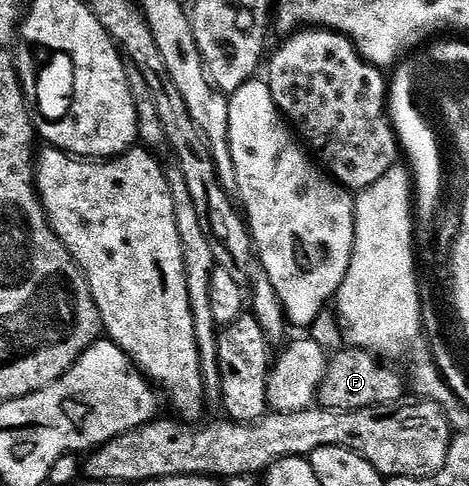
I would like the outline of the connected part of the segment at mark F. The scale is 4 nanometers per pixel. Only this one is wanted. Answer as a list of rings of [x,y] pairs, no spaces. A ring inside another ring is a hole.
[[[344,347],[337,357],[333,356],[328,362],[328,374],[324,376],[324,382],[320,387],[319,402],[323,405],[325,409],[375,409],[378,405],[391,405],[393,403],[399,403],[405,400],[406,393],[404,393],[404,385],[406,389],[406,377],[399,373],[396,369],[391,369],[391,364],[385,363],[381,358],[377,357],[374,353],[367,353],[364,349],[358,349],[355,347]]]

